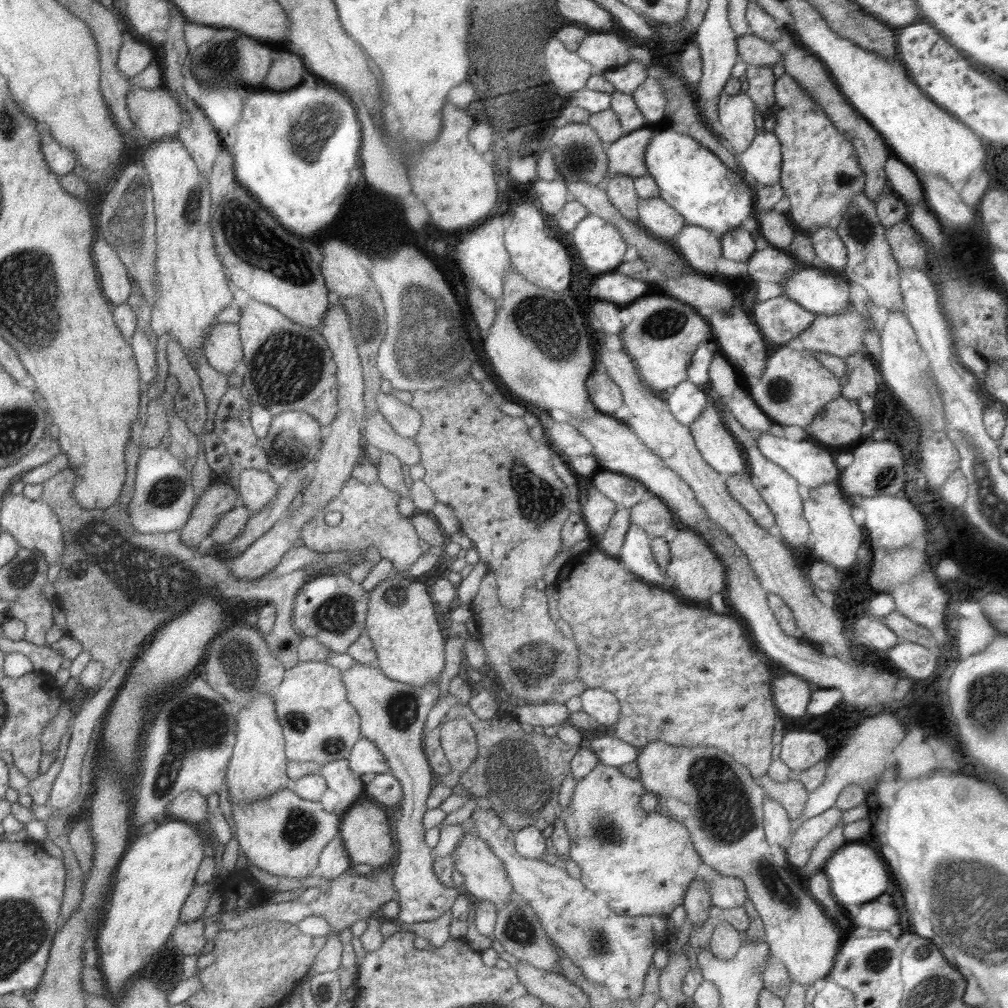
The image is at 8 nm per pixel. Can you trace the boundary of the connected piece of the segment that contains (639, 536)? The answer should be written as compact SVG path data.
M629 524L625 532L625 542L621 546L621 554L617 558L625 564L625 570L639 576L641 582L647 582L647 584L663 582L663 576L661 576L663 572L657 566L651 552L651 538L647 538L645 530L639 528L637 524Z

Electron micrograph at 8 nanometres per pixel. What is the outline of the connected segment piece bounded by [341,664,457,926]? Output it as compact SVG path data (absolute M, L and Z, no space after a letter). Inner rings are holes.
M353 664L349 670L341 672L341 684L347 688L347 702L355 708L361 718L361 736L375 742L379 752L385 756L391 774L401 782L403 800L399 802L399 812L403 814L397 824L393 824L393 834L397 838L397 864L393 872L393 890L397 894L399 924L419 924L439 920L453 906L457 894L455 888L445 888L433 872L433 854L423 842L421 818L427 812L425 800L435 780L435 774L427 762L425 750L421 746L421 734L429 712L439 700L439 688L425 684L413 686L391 680L385 676L377 664Z

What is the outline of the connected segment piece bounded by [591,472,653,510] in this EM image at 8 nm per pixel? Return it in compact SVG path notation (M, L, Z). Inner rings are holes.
M617 472L595 474L591 486L595 486L597 492L605 494L617 506L623 506L627 510L631 510L639 502L645 502L645 500L653 498L653 494L641 482L637 482L637 480L629 478L629 476L617 474ZM627 488L631 488L631 490L627 492Z

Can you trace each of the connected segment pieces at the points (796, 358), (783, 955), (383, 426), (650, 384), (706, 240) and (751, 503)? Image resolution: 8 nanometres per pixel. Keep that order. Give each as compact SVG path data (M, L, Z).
M779 346L765 364L765 370L759 378L759 384L747 390L747 394L753 398L755 406L777 426L809 426L817 412L827 402L833 402L841 396L839 378L835 378L827 368L819 364L819 360L809 350L791 350L785 346Z
M657 740L639 748L639 756L635 758L635 762L639 766L639 780L645 786L645 792L653 792L659 800L655 812L679 820L687 826L693 840L691 844L705 866L715 870L719 876L731 876L743 882L747 900L755 906L755 912L763 922L765 942L769 944L771 960L779 960L787 966L793 984L803 984L807 988L813 986L813 982L819 978L825 980L841 948L841 934L833 926L833 920L825 916L821 904L805 890L805 884L793 874L793 870L777 868L773 864L771 848L767 846L763 828L763 804L767 794L763 786L755 784L751 772L719 748L679 748Z
M379 412L365 416L363 424L363 442L377 448L381 454L389 454L399 460L401 466L417 466L421 460L421 452L415 446L415 438L399 436Z
M649 294L627 306L631 322L621 330L623 352L633 358L637 376L655 394L675 388L677 384L689 380L695 386L709 382L709 364L715 352L707 350L707 340L713 340L709 322L695 312L693 306L679 302L675 298L665 298Z
M693 224L683 226L679 236L673 238L673 248L695 274L717 272L717 262L723 256L721 238L707 228Z
M749 472L725 478L725 486L727 486L727 492L733 496L733 500L737 500L749 512L749 516L753 516L757 526L769 530L775 524L775 516L769 510L769 506L763 502Z

